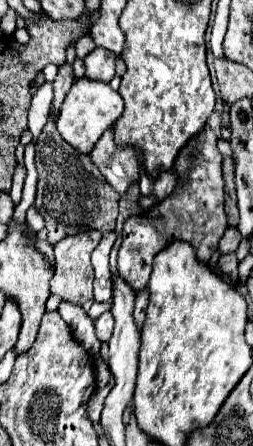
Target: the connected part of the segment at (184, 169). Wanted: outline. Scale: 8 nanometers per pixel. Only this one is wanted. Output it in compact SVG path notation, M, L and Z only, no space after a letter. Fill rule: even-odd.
M209 127L201 129L201 133L197 133L195 137L191 137L189 143L185 143L171 167L171 171L177 175L175 191L145 213L147 221L131 221L131 217L125 221L117 269L119 275L135 291L141 291L147 285L153 257L175 239L185 239L193 243L193 247L197 249L197 259L205 263L217 251L219 239L227 229L227 217L223 211L225 183L221 177L221 161L223 155L217 149L215 133Z

